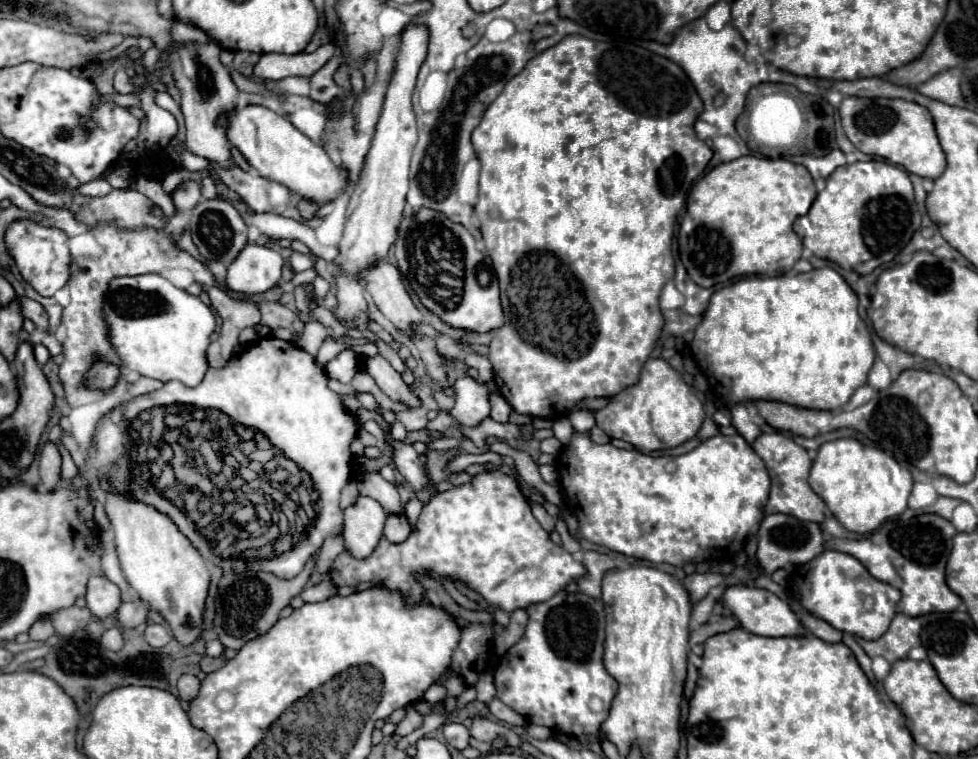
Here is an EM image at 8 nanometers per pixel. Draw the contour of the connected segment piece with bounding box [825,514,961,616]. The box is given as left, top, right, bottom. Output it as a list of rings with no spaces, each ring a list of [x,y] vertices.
[[[921,514],[915,516],[913,524],[909,520],[889,520],[877,532],[861,540],[825,540],[825,548],[855,556],[877,580],[901,590],[903,614],[919,616],[927,612],[953,612],[961,604],[961,598],[945,582],[945,566],[955,534],[957,530],[949,520],[937,514]]]

